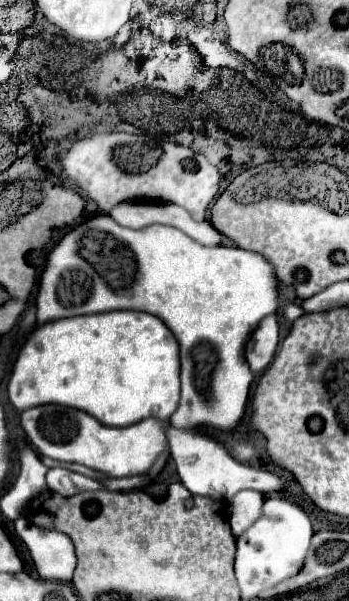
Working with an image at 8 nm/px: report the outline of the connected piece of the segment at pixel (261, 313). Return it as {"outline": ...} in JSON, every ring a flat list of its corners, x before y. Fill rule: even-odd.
{"outline":[[110,218,110,224,96,220,96,228,108,228,108,232,94,230,90,220,70,228,48,252,46,264,40,276,40,288,36,296,38,324,48,320,98,314,110,310,140,310,158,316,168,324,180,346,180,380,182,400,170,422,176,428,200,428,212,426,218,430,232,430,244,416,250,384,254,374,246,366,244,346,256,328,258,320,276,312,278,308,278,278,274,266,258,252,248,252,230,246,202,246,188,238,184,232,164,224,152,224,142,230,122,228]]}

